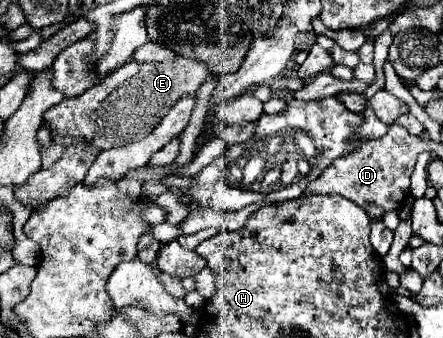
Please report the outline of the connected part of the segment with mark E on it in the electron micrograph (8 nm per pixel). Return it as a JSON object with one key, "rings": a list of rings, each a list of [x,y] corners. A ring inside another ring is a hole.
{"rings":[[[170,59],[164,63],[138,63],[116,69],[108,77],[92,85],[84,95],[62,101],[48,109],[44,115],[46,123],[58,133],[80,133],[86,141],[92,141],[98,149],[110,149],[114,145],[126,145],[144,139],[162,121],[170,107],[184,95],[196,97],[200,85],[210,77],[204,63],[196,59]]]}

